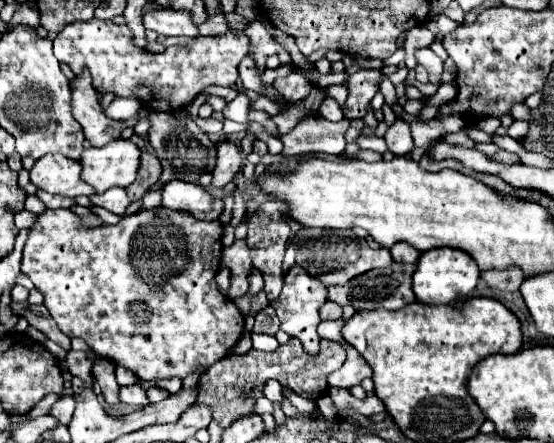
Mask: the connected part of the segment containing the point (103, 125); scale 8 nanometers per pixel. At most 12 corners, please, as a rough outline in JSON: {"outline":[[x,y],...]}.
{"outline":[[88,72],[72,82],[72,112],[96,148],[122,138],[129,123],[149,115],[142,107],[125,122],[108,118]]}

